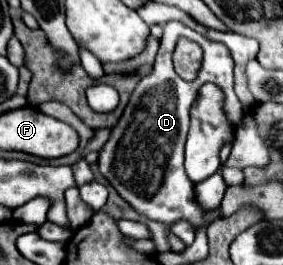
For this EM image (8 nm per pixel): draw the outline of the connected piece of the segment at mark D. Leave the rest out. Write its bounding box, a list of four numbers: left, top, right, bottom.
[99,21,243,229]

